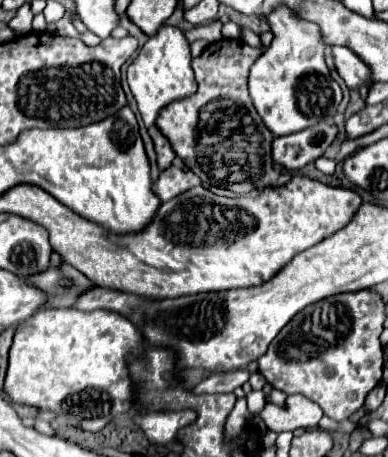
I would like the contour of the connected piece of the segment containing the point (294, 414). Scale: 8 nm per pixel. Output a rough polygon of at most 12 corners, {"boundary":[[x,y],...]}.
{"boundary":[[304,396],[266,404],[262,420],[274,432],[316,428],[324,416]]}

